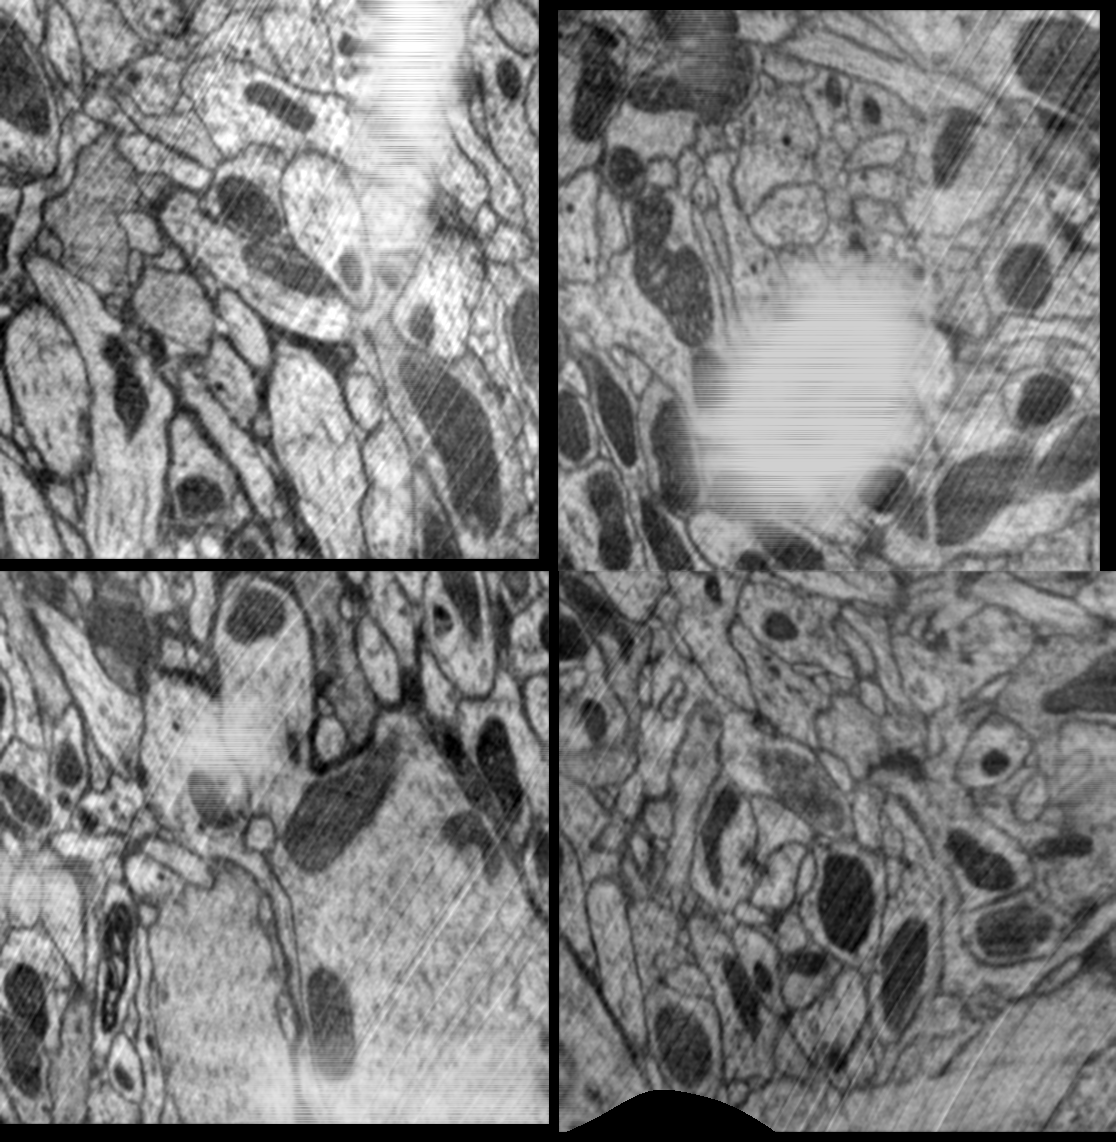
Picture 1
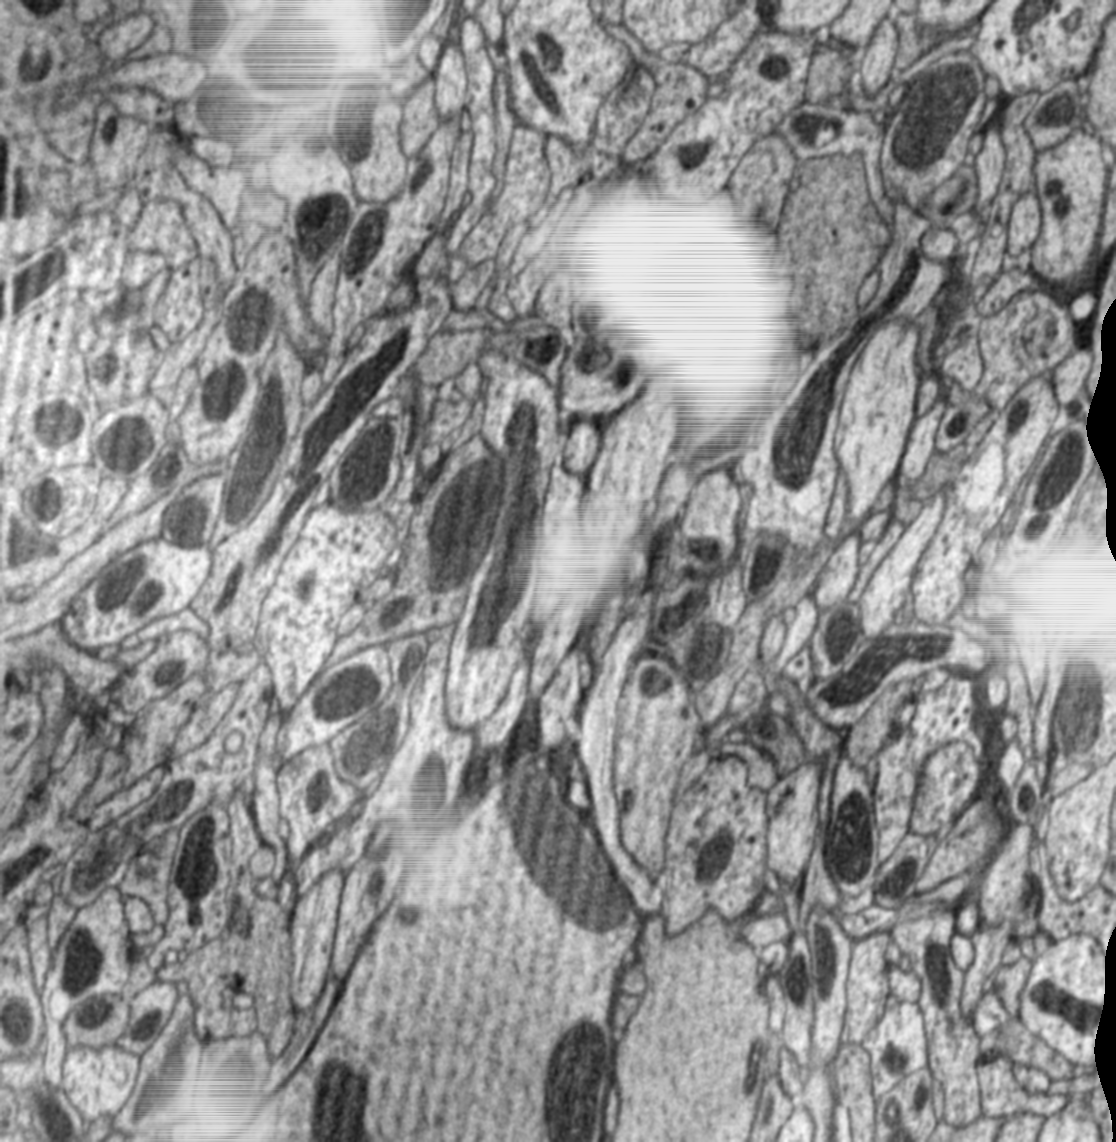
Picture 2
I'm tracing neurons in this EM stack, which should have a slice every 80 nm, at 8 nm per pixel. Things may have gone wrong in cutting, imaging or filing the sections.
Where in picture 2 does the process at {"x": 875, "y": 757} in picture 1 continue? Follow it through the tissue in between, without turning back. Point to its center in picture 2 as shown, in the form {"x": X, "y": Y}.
{"x": 112, "y": 765}

